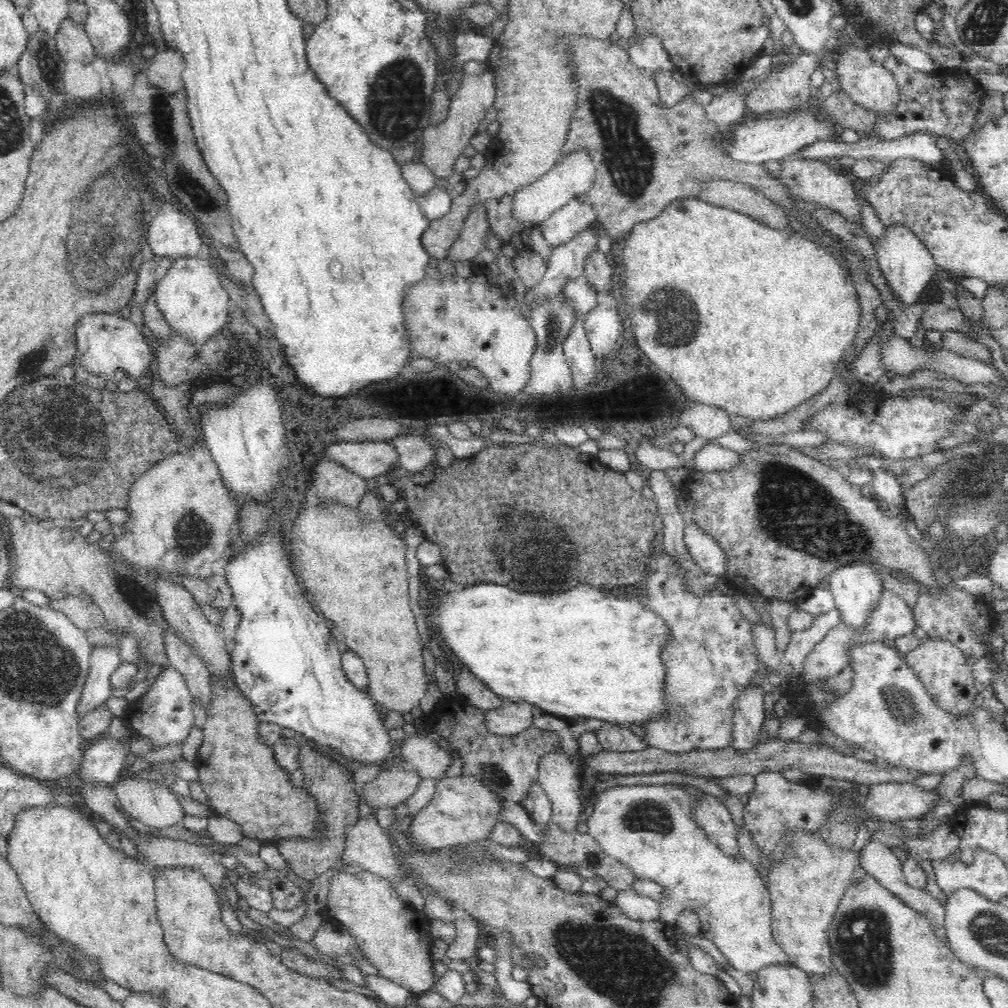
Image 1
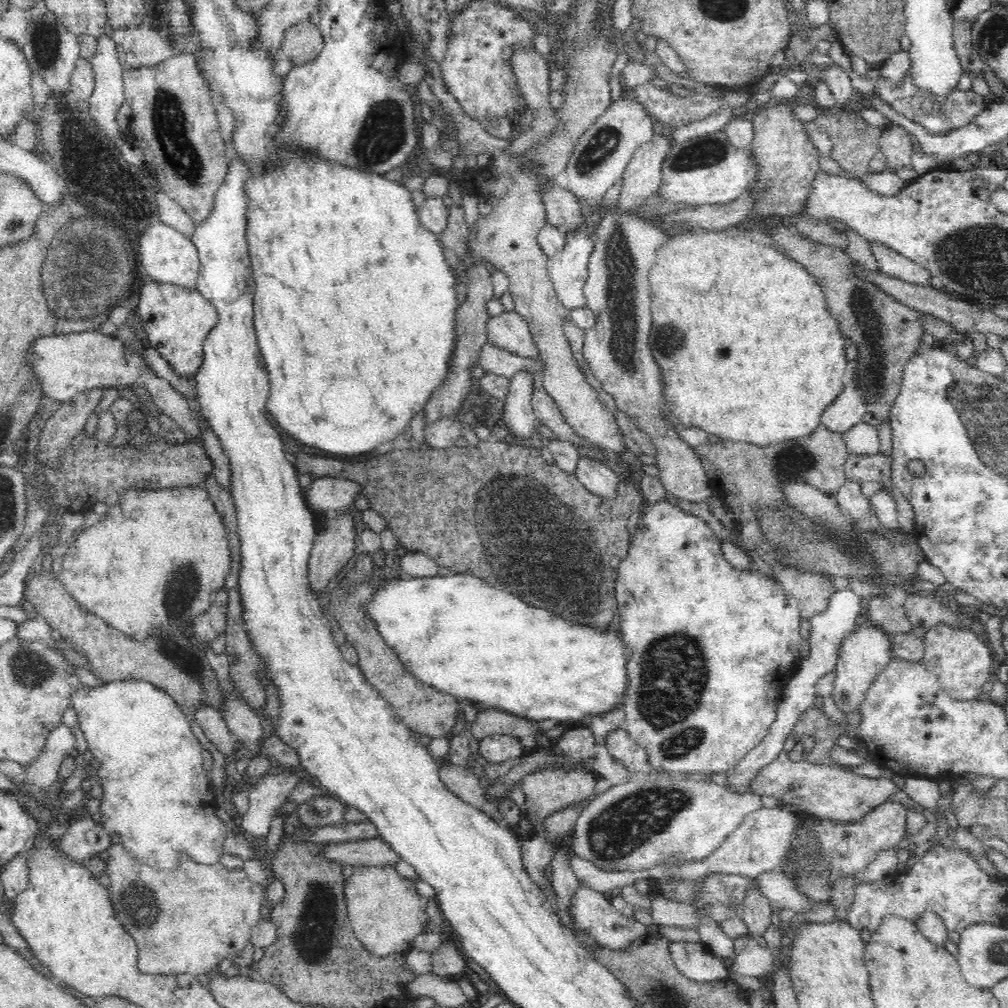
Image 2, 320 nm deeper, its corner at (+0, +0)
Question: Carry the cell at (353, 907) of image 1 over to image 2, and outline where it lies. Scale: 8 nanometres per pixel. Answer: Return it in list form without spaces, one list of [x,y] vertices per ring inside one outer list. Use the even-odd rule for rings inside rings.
[[[393,865],[355,867],[350,878],[345,880],[345,897],[354,936],[374,956],[386,958],[392,953],[407,954],[412,950],[414,939],[429,928],[426,914],[428,899],[416,890],[416,880],[401,876]]]

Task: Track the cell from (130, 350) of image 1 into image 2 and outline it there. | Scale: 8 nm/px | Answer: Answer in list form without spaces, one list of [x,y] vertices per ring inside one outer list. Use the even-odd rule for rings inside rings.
[[[98,330],[50,335],[30,342],[27,352],[25,362],[40,383],[42,397],[62,404],[74,400],[84,391],[100,386],[130,386],[139,382],[151,394],[157,408],[182,427],[194,442],[199,442],[204,433],[212,431],[201,411],[193,410],[188,399],[175,390],[170,382],[158,377],[148,368],[140,353],[134,354],[124,348],[117,337],[100,333]]]

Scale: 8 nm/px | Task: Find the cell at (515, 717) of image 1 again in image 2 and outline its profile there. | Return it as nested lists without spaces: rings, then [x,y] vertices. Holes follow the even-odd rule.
[[[493,734],[492,736],[485,736],[479,742],[479,754],[488,762],[501,763],[520,758],[526,753],[522,749],[520,739],[502,734]]]

